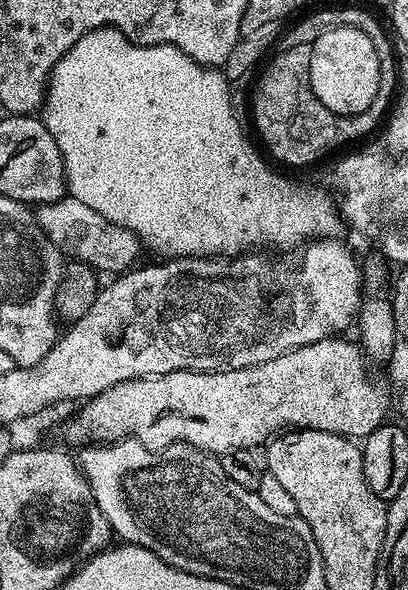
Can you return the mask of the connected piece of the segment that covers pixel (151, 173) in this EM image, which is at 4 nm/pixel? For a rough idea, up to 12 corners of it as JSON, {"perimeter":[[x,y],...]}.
{"perimeter":[[97,27],[50,71],[66,190],[166,259],[343,230],[230,79]]}

